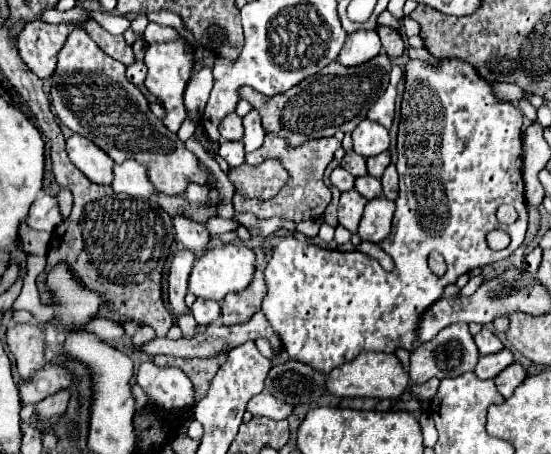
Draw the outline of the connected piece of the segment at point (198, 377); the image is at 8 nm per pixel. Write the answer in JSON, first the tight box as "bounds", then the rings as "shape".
{"bounds":[152,352,228,406],"shape":[[[226,352],[216,354],[212,358],[174,358],[174,356],[156,356],[152,362],[156,366],[176,366],[182,372],[186,372],[186,376],[192,380],[194,384],[194,406],[196,402],[200,402],[200,398],[206,394],[208,390],[208,382],[212,380],[212,374],[216,374],[216,370],[220,368],[220,364],[224,364],[228,358]]]}

